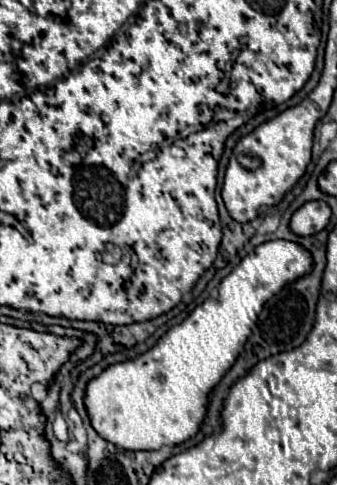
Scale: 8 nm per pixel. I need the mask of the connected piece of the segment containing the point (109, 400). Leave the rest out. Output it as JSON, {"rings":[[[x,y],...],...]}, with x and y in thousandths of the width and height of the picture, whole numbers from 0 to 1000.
{"rings":[[[816,495],[763,507],[751,524],[733,524],[709,540],[709,548],[697,548],[697,557],[662,573],[662,581],[650,586],[650,610],[638,619],[591,627],[537,668],[501,676],[501,685],[490,685],[472,697],[472,705],[430,730],[395,742],[329,751],[294,775],[264,784],[246,833],[282,891],[365,928],[472,928],[478,920],[537,915],[573,895],[585,895],[608,862],[614,812],[691,755],[697,738],[709,734],[745,689],[751,660],[733,635],[769,635],[774,627],[786,627],[792,614],[822,606],[852,581],[869,581],[917,565],[923,548],[929,548],[923,524],[875,499]]]}

